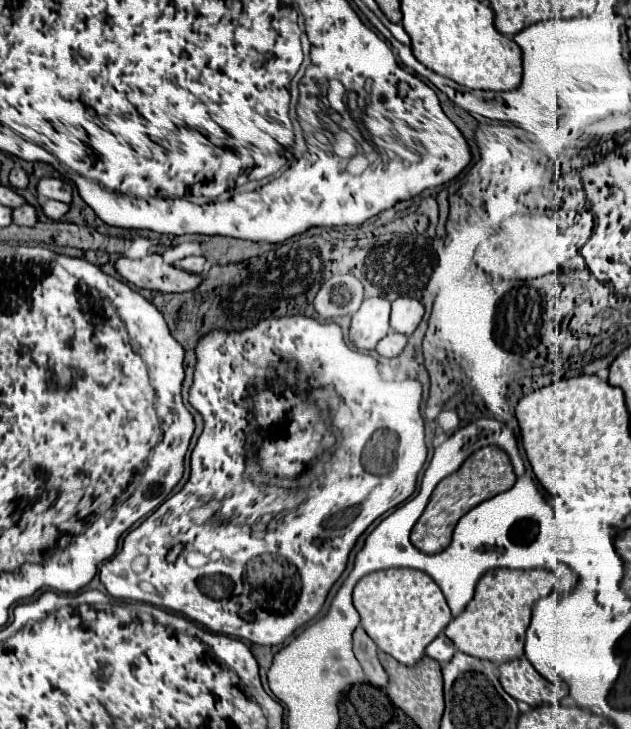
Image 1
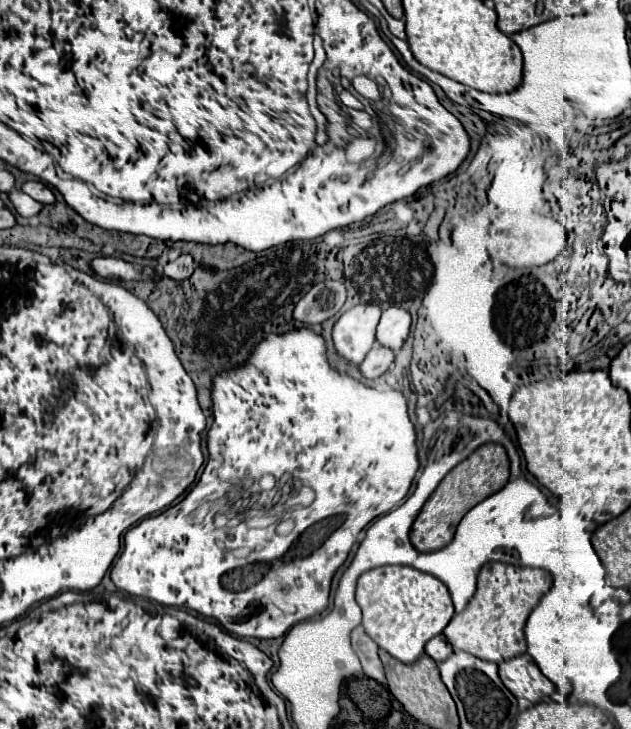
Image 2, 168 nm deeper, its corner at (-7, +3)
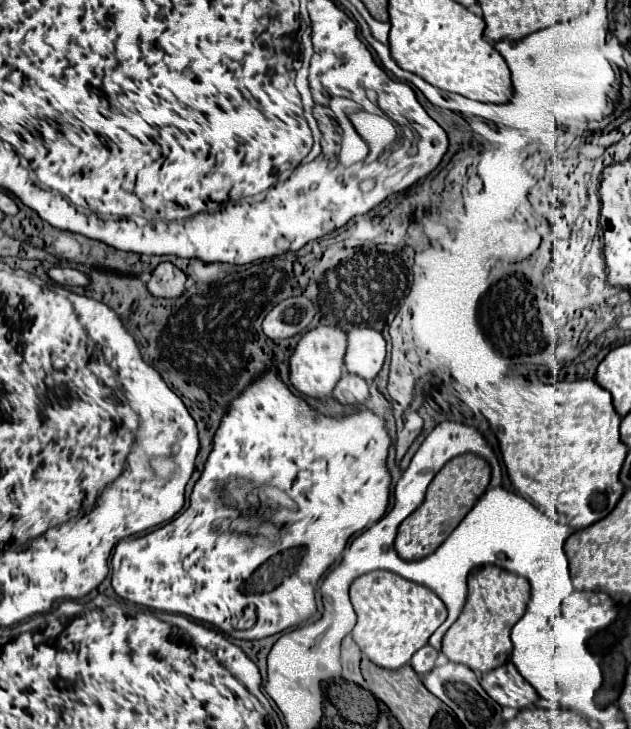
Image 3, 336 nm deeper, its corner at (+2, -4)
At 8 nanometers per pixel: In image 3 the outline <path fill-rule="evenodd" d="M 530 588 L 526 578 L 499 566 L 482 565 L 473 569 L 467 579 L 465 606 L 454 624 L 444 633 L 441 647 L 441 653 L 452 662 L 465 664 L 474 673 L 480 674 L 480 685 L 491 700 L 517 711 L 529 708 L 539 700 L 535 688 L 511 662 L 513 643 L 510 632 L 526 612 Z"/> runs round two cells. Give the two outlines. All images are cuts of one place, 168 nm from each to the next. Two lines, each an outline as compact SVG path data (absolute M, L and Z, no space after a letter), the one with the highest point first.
M482 565L471 571L467 579L465 606L454 624L444 633L441 653L452 662L465 664L474 673L490 672L511 661L512 627L526 612L530 601L530 583L519 574L494 565Z
M511 661L490 672L481 673L479 682L491 700L502 707L519 711L533 706L539 700L535 688L520 675Z

